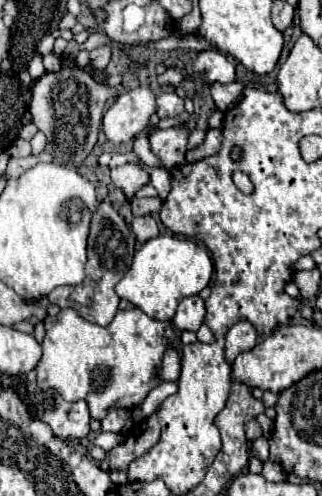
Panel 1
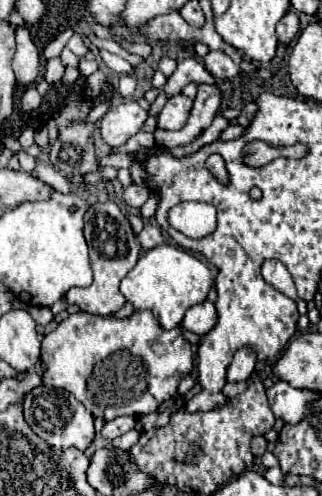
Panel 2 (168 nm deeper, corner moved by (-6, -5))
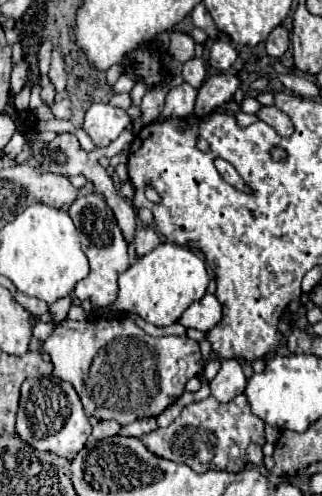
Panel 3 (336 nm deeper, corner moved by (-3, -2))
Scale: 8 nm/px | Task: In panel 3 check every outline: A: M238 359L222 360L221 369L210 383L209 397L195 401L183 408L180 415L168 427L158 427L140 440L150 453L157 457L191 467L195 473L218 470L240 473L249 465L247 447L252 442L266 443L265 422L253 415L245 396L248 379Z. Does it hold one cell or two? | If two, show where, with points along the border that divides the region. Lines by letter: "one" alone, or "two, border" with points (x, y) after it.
A: two, border (244, 392), (240, 392), (226, 402), (218, 401), (212, 394)

